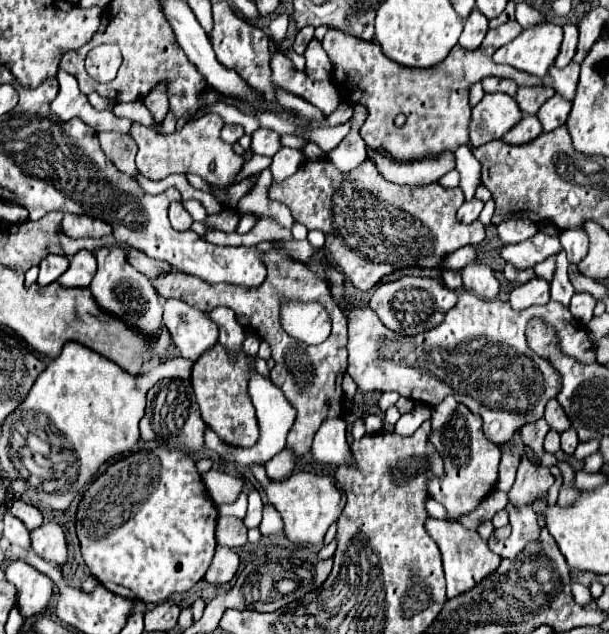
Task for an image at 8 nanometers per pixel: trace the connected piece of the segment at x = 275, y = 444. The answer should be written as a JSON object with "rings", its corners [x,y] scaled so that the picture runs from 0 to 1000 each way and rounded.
{"rings":[[[412,587],[409,621],[412,621],[415,640],[422,644],[422,659],[425,659],[425,675],[429,675],[425,697],[422,697],[415,707],[373,703],[343,674],[338,675],[335,688],[338,707],[356,713],[363,726],[369,726],[369,729],[386,729],[386,732],[399,732],[399,735],[409,735],[412,729],[435,732],[435,729],[445,726],[452,716],[458,716],[458,713],[468,707],[471,685],[475,685],[475,678],[478,678],[478,672],[481,672],[481,666],[484,666],[484,659],[488,659],[484,644],[471,634],[471,628],[465,625],[465,618],[461,618],[458,612],[452,612],[452,606],[445,606],[442,596],[432,596],[425,587]]]}

